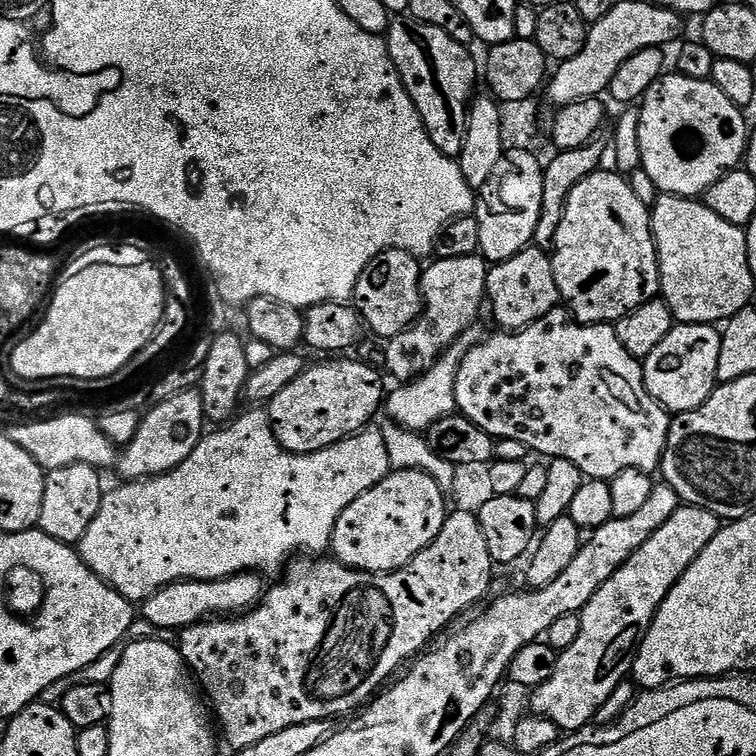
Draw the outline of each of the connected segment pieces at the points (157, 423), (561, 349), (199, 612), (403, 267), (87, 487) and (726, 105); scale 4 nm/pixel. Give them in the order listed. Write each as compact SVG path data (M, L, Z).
M199 391L179 392L151 405L143 413L138 434L134 434L134 438L129 444L123 445L119 453L118 469L124 475L121 477L130 481L166 474L174 470L174 466L186 462L186 458L190 458L190 450L194 450L194 446L198 446L198 442L205 435L206 421Z
M557 310L546 314L538 322L526 326L520 332L505 332L500 330L495 334L497 336L489 335L487 338L481 340L480 343L475 344L464 355L462 362L458 366L456 406L459 415L470 418L470 422L474 422L474 426L486 430L486 434L490 434L496 440L522 442L533 453L541 452L544 458L574 462L574 466L578 466L578 470L583 472L585 477L593 480L610 481L622 470L630 470L631 468L642 470L649 474L655 473L659 469L660 459L664 453L664 446L668 437L670 416L669 413L665 412L656 403L656 399L648 394L644 385L644 370L641 361L631 356L626 350L626 346L622 346L622 342L618 342L618 334L612 324L581 324L573 322L567 311Z
M242 572L239 576L227 576L225 580L178 580L143 601L143 619L156 630L183 630L217 614L243 614L255 608L266 591L266 584L258 577L256 572Z
M386 250L378 254L362 270L362 278L358 278L358 286L354 286L351 303L360 315L363 327L368 328L384 342L403 334L419 319L424 311L424 295L421 292L421 261L406 250Z
M89 464L51 469L44 477L39 531L63 544L79 545L86 530L90 530L90 522L94 522L94 514L98 514L98 506L106 491L106 484L100 481L100 476L101 469Z
M665 74L654 82L654 86L650 86L650 90L646 90L643 100L639 101L638 111L638 146L642 150L640 167L650 174L654 186L661 193L700 198L707 188L718 182L718 178L741 167L750 135L748 124L744 121L745 113L734 106L734 102L730 102L730 98L726 98L726 94L722 94L711 80Z

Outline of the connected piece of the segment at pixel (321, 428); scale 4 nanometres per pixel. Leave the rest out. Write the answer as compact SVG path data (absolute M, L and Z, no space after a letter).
M324 358L321 364L305 367L304 372L286 390L281 390L273 400L268 401L266 411L278 442L287 452L317 452L323 448L334 448L338 441L345 440L362 428L373 423L372 415L381 411L386 400L386 387L380 376L368 364L348 358Z

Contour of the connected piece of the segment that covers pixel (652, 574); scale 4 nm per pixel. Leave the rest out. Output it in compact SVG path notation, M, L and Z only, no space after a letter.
M682 506L668 521L662 522L662 526L658 526L658 530L654 530L654 534L646 538L646 542L642 542L642 546L638 546L638 550L634 550L630 558L626 558L622 567L614 570L614 574L610 574L610 578L602 582L594 598L586 602L586 606L578 614L580 625L576 628L576 637L556 657L554 674L550 674L550 678L546 678L542 686L531 689L531 711L557 724L564 734L589 727L595 721L598 706L602 706L602 702L606 702L606 698L610 698L610 694L614 694L618 685L625 683L626 677L631 673L634 653L643 640L644 633L648 631L658 606L676 585L678 578L682 578L694 558L698 558L698 554L702 554L702 550L706 550L708 543L720 533L721 527L720 517L713 512L691 506Z

